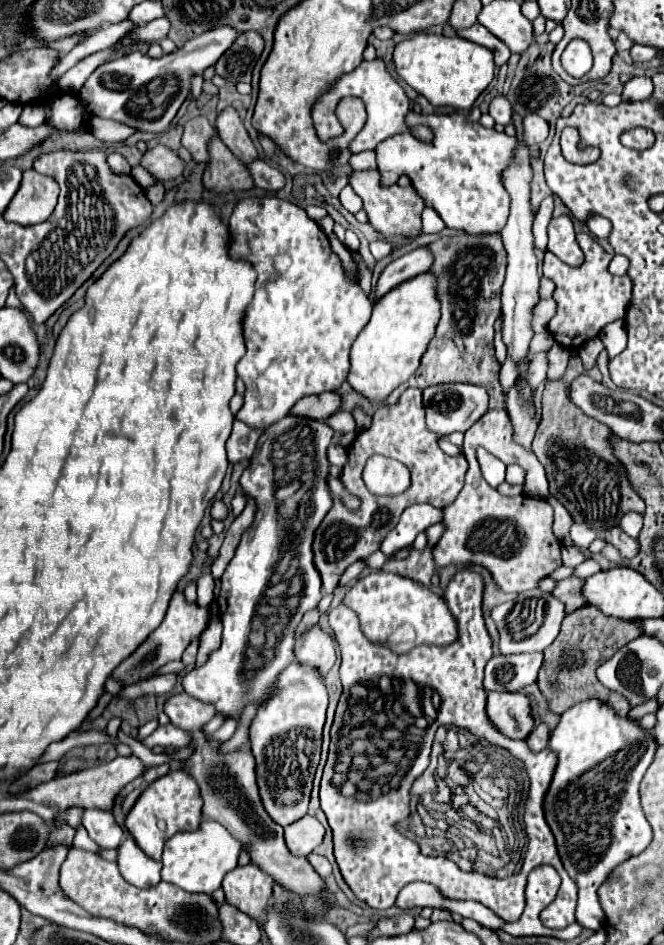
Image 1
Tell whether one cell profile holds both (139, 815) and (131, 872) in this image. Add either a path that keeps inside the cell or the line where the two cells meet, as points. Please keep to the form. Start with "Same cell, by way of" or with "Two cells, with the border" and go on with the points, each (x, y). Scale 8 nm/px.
Two cells, with the border (128, 834), (134, 838), (136, 844), (152, 860), (161, 861)

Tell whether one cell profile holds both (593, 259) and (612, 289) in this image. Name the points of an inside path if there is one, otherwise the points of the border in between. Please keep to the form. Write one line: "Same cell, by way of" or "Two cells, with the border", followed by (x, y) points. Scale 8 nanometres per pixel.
Same cell, by way of (595, 277)

